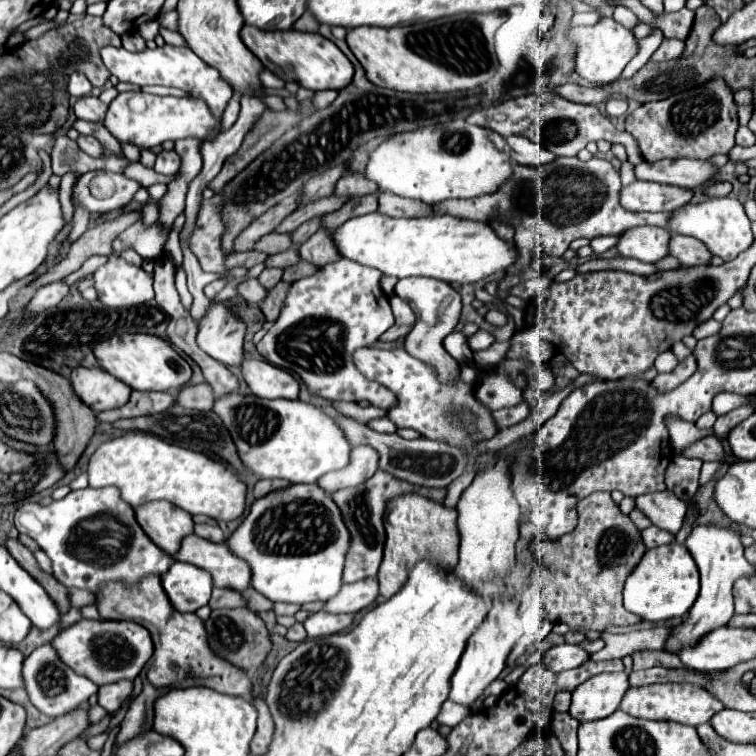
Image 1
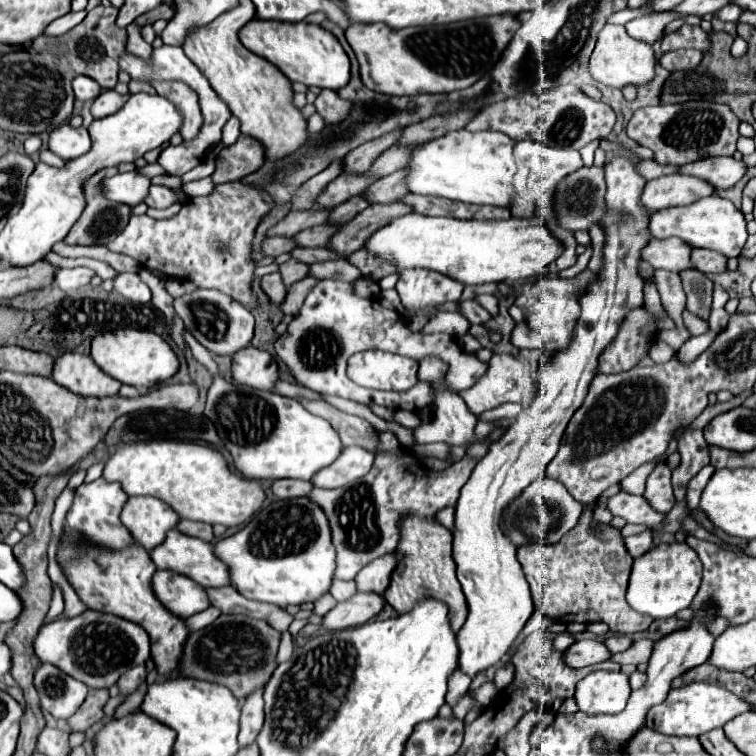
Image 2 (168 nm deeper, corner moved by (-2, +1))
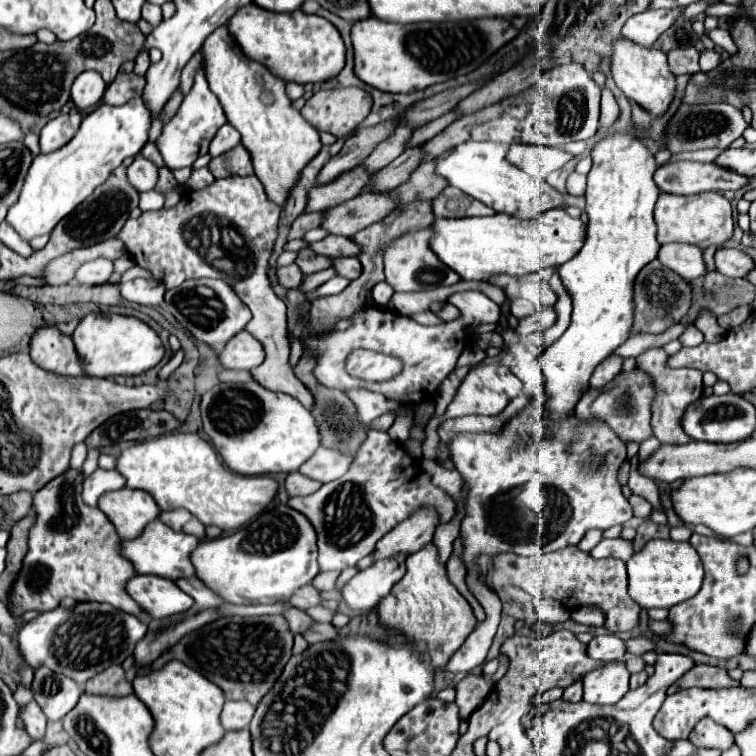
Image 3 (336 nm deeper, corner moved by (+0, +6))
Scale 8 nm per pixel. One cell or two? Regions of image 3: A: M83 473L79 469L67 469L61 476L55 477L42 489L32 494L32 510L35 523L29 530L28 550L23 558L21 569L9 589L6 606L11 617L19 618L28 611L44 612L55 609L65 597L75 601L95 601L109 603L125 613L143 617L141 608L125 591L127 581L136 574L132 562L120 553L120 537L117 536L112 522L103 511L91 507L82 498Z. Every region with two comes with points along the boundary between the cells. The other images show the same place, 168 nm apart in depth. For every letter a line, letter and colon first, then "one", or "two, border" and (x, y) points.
A: one

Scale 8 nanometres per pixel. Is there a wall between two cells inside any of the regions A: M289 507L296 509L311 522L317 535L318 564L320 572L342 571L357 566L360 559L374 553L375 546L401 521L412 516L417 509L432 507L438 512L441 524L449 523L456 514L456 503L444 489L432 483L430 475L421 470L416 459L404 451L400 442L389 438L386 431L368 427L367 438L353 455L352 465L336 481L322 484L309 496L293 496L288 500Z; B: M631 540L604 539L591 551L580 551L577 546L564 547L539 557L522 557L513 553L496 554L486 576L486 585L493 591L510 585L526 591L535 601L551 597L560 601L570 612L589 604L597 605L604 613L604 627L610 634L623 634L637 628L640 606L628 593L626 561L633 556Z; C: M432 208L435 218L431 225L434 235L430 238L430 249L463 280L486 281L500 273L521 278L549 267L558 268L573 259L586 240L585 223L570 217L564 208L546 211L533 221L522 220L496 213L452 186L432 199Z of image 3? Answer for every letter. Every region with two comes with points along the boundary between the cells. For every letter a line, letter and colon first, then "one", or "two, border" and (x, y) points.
A: one
B: two, border (588, 554), (594, 558), (613, 557), (625, 562)
C: two, border (495, 212), (490, 215), (481, 216), (435, 218)

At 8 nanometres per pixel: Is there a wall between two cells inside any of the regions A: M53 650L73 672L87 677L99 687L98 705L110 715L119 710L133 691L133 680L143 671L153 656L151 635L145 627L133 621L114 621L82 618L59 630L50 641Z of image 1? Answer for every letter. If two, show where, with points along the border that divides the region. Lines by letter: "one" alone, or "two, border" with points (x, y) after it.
A: two, border (132, 680), (130, 678), (121, 678), (114, 682), (102, 684), (99, 687)

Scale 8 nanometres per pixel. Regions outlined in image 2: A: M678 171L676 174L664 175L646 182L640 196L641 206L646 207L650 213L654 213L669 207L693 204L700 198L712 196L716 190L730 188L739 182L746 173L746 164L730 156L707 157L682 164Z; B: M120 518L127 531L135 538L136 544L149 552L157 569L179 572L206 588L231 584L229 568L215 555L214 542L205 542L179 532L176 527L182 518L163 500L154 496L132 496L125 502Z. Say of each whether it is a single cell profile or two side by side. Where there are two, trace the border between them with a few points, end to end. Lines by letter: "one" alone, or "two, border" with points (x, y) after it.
A: two, border (678, 173), (698, 177), (707, 181), (716, 189)
B: two, border (175, 529), (172, 529), (159, 545), (148, 551)

